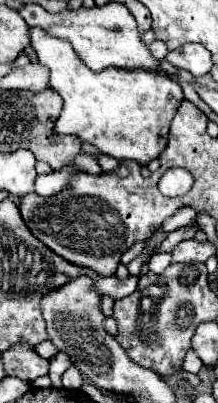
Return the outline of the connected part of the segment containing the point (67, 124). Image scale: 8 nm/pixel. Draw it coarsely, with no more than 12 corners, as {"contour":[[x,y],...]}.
{"contour":[[30,29],[54,131],[148,165],[184,101],[144,69],[94,73],[64,39]]}

